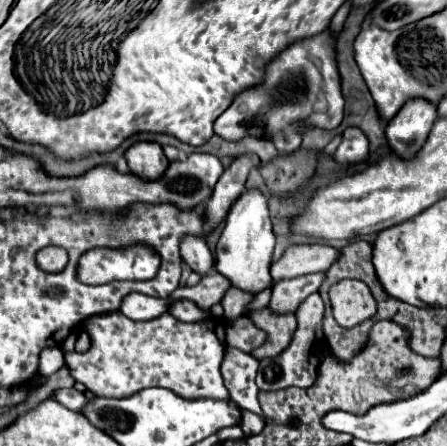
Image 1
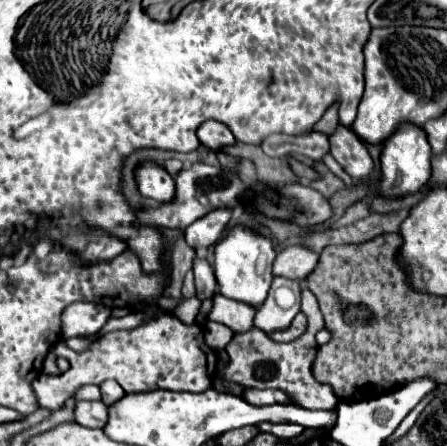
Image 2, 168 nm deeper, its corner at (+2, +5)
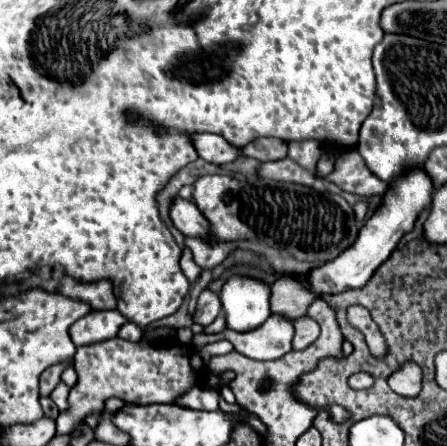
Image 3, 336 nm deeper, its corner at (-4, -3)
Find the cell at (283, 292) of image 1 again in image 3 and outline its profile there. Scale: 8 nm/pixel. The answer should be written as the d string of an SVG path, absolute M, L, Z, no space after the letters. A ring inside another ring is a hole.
M270 316L260 328L252 332L232 332L222 330L218 334L196 334L193 337L195 346L204 346L226 338L234 344L234 350L252 360L278 360L292 350L294 326L284 316Z

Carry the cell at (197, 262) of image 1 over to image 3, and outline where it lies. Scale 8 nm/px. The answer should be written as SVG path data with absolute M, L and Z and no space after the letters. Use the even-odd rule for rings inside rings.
M204 290L198 298L198 304L196 304L196 312L192 314L192 320L194 324L200 324L200 326L208 326L212 324L222 312L222 304L218 300L218 296L210 290Z

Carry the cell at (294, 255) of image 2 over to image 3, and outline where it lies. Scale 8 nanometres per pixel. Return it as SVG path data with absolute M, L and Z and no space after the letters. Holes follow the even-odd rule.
M280 276L272 284L272 314L288 318L290 322L296 322L300 316L306 316L308 304L312 304L312 294L292 276Z

